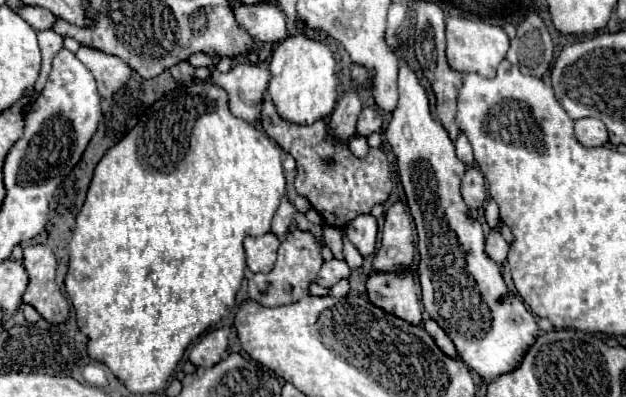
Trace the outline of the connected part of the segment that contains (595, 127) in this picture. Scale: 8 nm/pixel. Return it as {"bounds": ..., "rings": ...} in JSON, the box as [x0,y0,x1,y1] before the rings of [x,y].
{"bounds":[575,118,609,148],"rings":[[[581,118],[581,120],[575,120],[575,136],[587,148],[609,144],[607,128],[597,118]]]}

